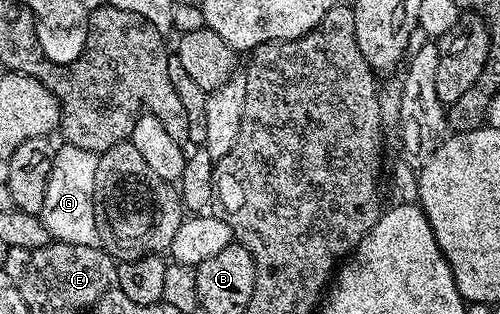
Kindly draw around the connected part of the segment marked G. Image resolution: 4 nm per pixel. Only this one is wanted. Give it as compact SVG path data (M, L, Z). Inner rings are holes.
M64 142L55 147L55 160L45 189L42 220L52 240L69 245L100 246L99 230L95 220L95 182L99 155L87 149L77 149Z

